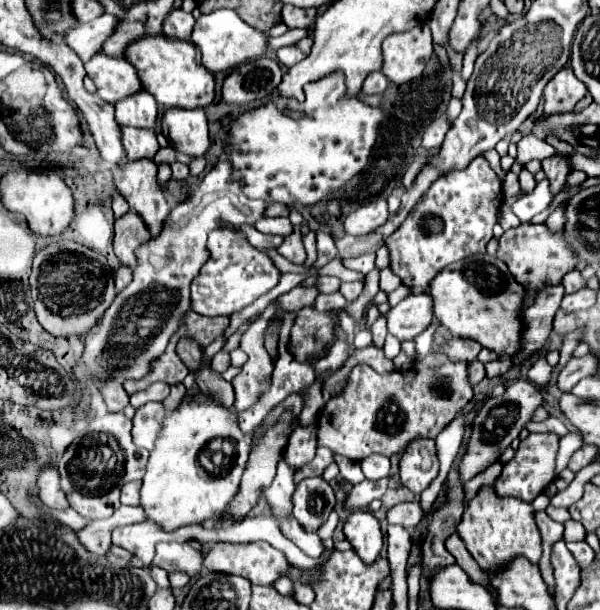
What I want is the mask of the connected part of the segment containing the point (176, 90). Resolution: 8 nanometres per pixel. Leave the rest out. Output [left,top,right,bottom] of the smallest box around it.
[124,35,214,107]

